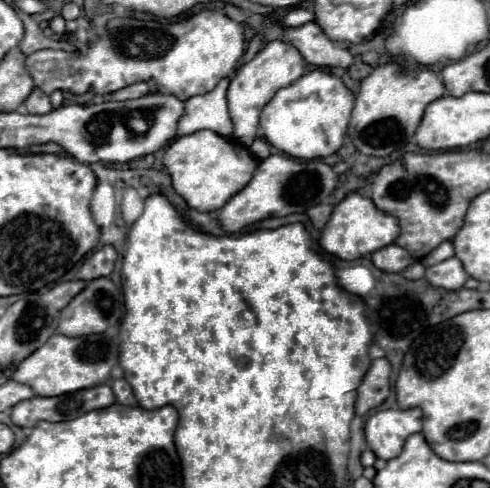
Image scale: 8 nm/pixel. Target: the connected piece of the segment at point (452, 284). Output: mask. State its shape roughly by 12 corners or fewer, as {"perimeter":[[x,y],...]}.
{"perimeter":[[458,258],[426,270],[426,280],[444,290],[464,286],[468,274]]}

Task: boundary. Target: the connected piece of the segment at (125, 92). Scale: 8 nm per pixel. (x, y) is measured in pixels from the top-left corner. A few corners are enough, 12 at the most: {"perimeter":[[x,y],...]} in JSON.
{"perimeter":[[146,82],[114,92],[114,100],[142,98],[150,92]]}

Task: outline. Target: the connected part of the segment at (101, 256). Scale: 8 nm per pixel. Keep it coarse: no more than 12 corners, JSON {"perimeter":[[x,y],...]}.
{"perimeter":[[114,246],[88,254],[78,278],[110,276],[116,262]]}

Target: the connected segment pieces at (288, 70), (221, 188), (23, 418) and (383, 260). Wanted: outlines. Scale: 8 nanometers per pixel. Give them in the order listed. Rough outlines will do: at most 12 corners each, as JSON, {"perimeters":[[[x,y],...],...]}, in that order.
{"perimeters":[[[266,42],[230,82],[234,138],[256,140],[270,96],[302,76],[302,54]],[[198,130],[166,148],[174,190],[200,212],[250,182],[258,158]],[[108,384],[70,396],[18,402],[12,422],[32,428],[62,422],[116,402]],[[398,244],[376,250],[372,262],[384,272],[402,272],[418,260]]]}

